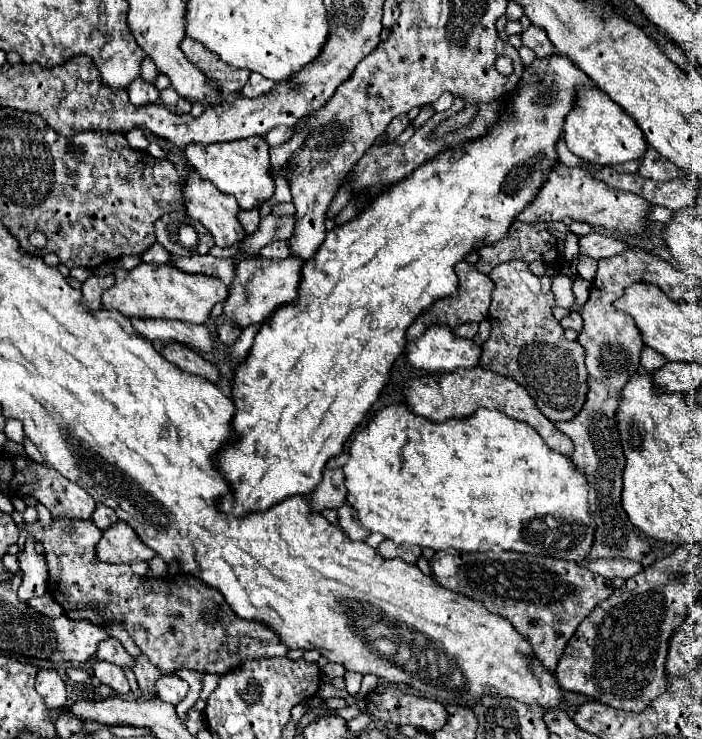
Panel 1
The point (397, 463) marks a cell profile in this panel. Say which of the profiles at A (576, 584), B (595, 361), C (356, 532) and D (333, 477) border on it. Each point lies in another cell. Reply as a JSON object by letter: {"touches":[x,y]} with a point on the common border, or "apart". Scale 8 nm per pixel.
{"A":{"touches":[525,553]},"B":{"touches":[587,501]},"C":{"touches":[357,516]},"D":{"touches":[344,483]}}

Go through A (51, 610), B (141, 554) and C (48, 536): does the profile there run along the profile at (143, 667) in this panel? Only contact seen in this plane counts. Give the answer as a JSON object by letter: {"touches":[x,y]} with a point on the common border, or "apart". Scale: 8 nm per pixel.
{"A":"apart","B":"apart","C":{"touches":[152,663]}}

